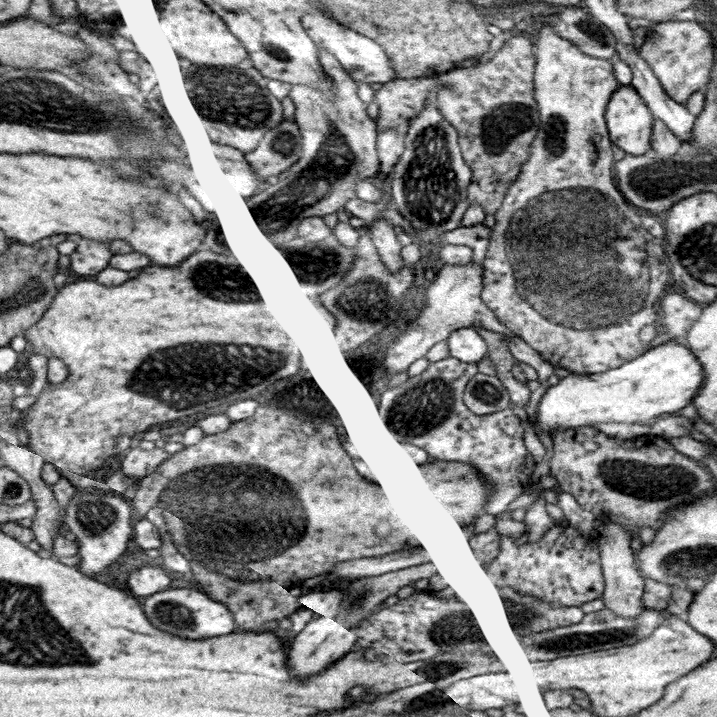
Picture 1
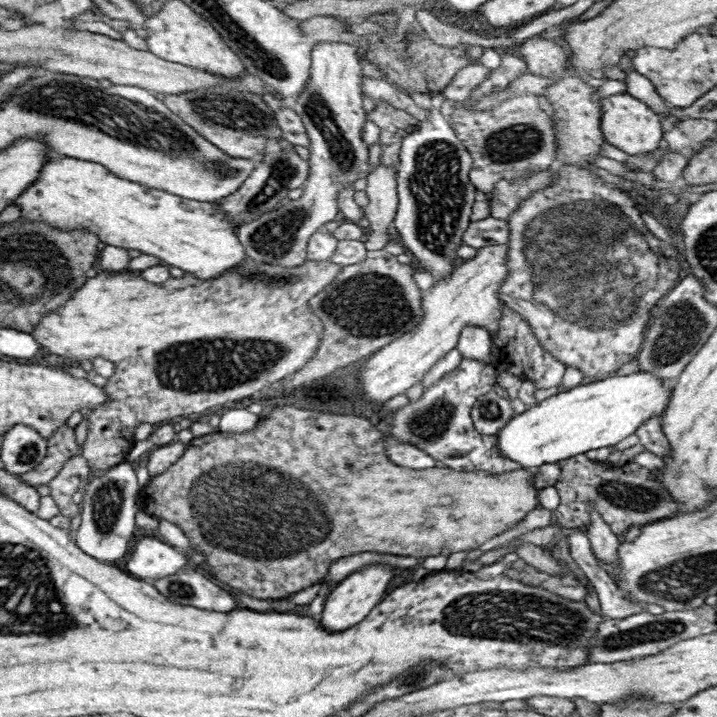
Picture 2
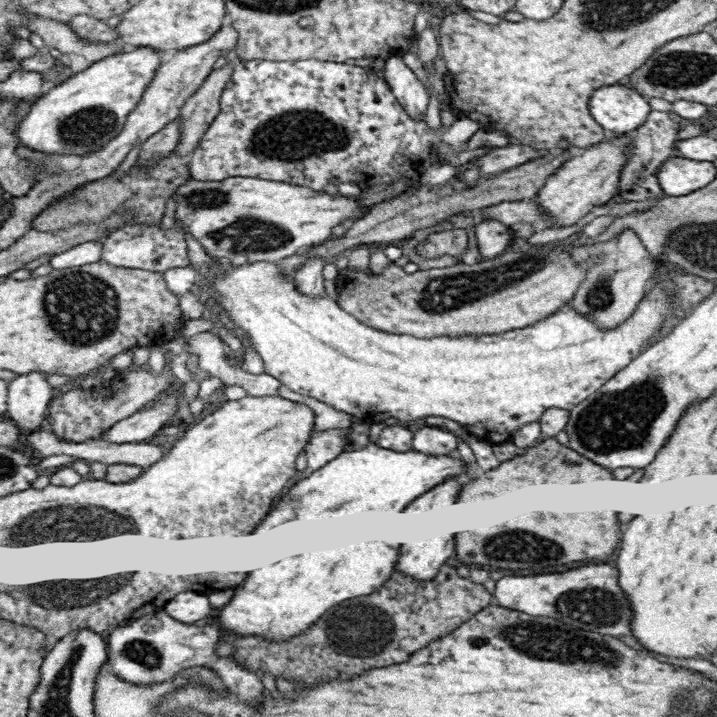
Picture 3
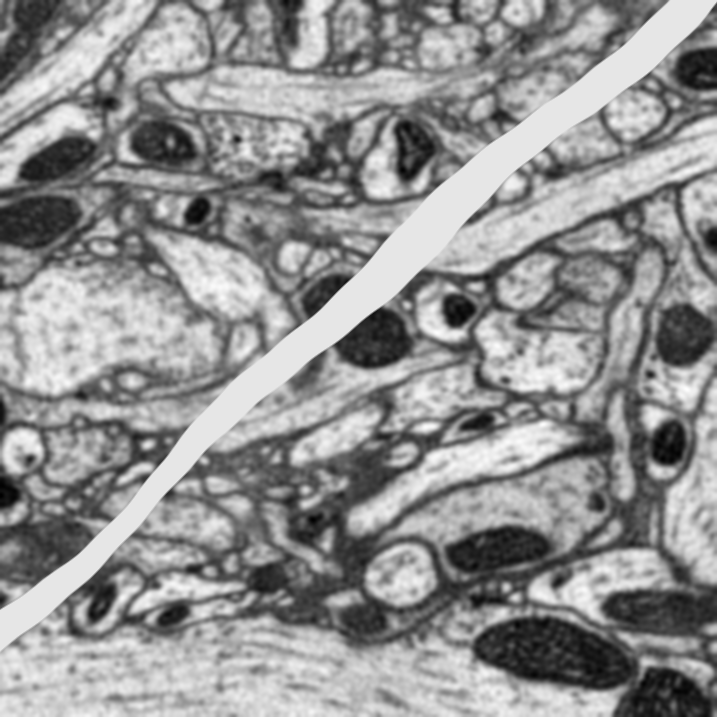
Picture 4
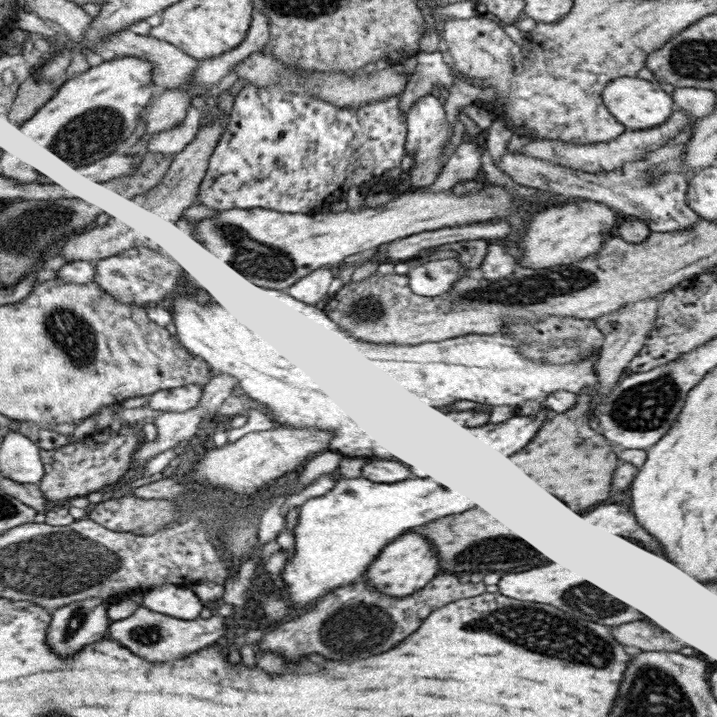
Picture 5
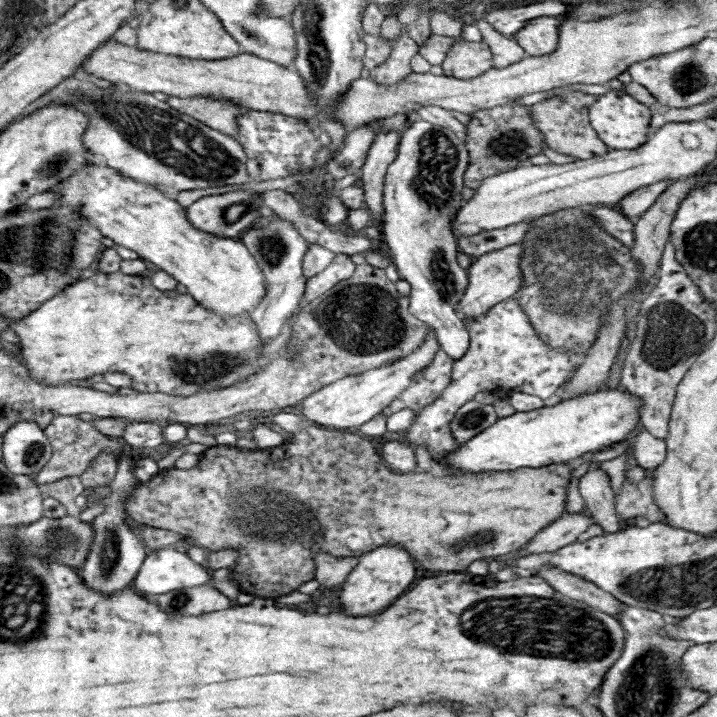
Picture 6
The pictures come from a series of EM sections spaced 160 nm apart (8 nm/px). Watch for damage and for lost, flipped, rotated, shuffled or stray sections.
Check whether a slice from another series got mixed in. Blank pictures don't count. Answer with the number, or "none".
none

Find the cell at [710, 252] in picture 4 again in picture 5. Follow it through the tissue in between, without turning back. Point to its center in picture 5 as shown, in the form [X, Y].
[714, 195]

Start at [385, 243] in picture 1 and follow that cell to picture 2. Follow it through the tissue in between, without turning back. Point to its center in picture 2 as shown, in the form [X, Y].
[380, 185]

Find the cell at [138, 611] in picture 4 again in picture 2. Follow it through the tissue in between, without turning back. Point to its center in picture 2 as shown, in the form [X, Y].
[153, 558]

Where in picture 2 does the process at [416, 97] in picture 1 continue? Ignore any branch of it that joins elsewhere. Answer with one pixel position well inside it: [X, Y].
[396, 124]

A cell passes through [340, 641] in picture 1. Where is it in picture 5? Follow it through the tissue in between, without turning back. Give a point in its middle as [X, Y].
[409, 564]

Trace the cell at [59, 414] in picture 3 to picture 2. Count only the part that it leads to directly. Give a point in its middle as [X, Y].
[61, 446]

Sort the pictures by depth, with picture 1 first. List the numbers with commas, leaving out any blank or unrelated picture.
1, 2, 6, 4, 5, 3

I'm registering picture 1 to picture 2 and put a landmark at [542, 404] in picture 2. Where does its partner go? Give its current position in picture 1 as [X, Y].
[543, 388]

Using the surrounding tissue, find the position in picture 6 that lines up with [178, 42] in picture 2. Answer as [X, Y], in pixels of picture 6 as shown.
[181, 35]

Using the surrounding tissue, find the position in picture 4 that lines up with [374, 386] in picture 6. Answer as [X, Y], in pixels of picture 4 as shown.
[387, 396]

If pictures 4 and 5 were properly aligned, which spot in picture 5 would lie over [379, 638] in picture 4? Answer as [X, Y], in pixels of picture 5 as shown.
[372, 641]

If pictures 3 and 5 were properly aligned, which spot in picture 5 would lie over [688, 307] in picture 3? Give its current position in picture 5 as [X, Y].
[710, 324]

